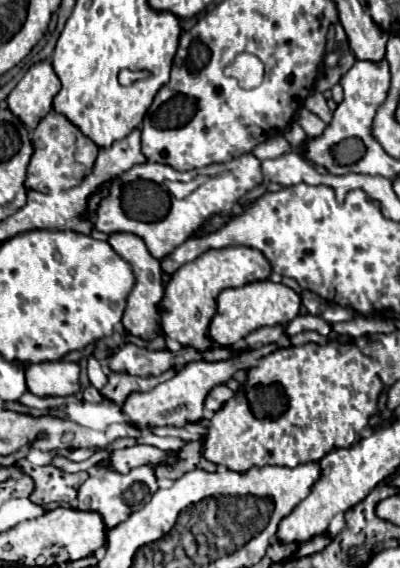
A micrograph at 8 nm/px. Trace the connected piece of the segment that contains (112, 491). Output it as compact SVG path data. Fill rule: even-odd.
M101 463L97 465L95 473L91 473L89 479L79 487L77 499L79 499L79 509L101 513L105 525L111 529L121 521L125 521L137 505L143 507L155 491L157 491L157 479L155 479L155 469L151 465L131 469L127 475L123 475L109 469L109 463Z

